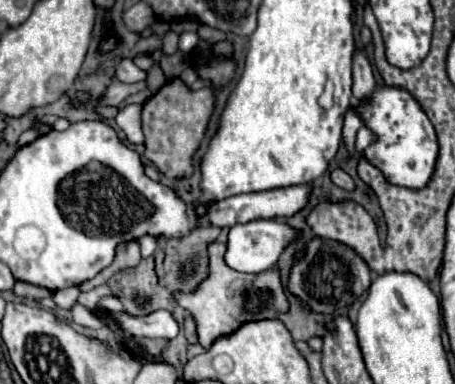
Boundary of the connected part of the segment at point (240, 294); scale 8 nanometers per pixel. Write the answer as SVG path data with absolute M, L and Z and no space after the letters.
M213 241L207 245L209 251L209 273L201 281L201 285L193 293L183 293L175 291L177 303L187 309L192 317L197 321L198 342L207 349L211 343L221 337L229 335L235 331L241 323L245 321L259 321L259 319L269 319L277 317L281 311L289 307L285 289L281 285L277 269L269 269L259 275L247 275L247 273L237 273L229 269L223 261L225 253L225 243Z

